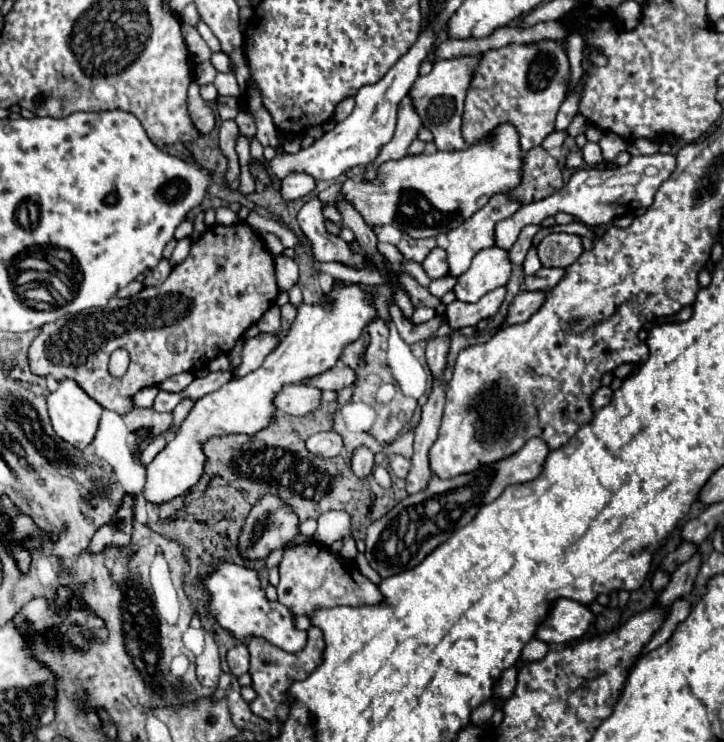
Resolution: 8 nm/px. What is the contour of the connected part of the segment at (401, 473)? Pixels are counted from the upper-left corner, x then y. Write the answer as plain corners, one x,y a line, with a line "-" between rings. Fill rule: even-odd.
392,456
392,470
394,470
394,474
398,476
398,478
406,478
406,474
408,474
408,470
410,470
410,462
406,460
406,458
402,458
402,456

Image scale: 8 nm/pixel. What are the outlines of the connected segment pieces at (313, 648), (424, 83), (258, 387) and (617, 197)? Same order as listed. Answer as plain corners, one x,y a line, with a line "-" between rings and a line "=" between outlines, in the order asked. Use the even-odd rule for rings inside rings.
308,632
308,642
306,646
296,652
284,652
264,638
250,638
248,640
248,652
250,652
250,678
252,678
252,688
256,692
256,698
250,702
250,710
274,724
282,724
288,718
292,698
288,696
290,686
296,680
304,680
320,662
322,662
322,652
324,652
324,638
322,632
=
460,56
452,60
434,62
432,72
428,76
418,76
414,86
408,92
414,104
414,110
422,120
422,126
426,126
434,134
434,142
438,150
468,148
468,144
460,134
460,124
462,124
462,108
464,108
468,82
472,80
472,70
476,70
478,60
480,60
478,56
=
336,280
324,300
326,306
298,308
296,320
292,322
288,334
280,340
276,350
268,354
258,370
244,378
230,380
220,390
200,398
194,404
194,408
182,422
176,438
170,440
166,448
146,468
148,476
142,492
146,500
162,504
176,496
182,496
204,474
204,452
200,450
204,440
224,434
256,434
258,430
268,426
276,414
272,398
282,390
284,384
302,382
302,378
310,378
330,370
338,362
342,350
348,344
356,342
362,330
378,318
372,294
362,290
358,284
346,284
=
652,154
652,156
632,156
626,166
606,170
606,168
582,168
572,174
572,178
564,184
562,190
552,196
522,206
514,216
500,220
494,228
494,244
502,250
510,250
516,242
520,230
528,224
540,224
546,216
556,216
558,212
572,214
586,226
602,226
610,224
620,216
628,216
628,208
648,208
654,202
654,194
658,186
670,178
676,168
676,158
672,154

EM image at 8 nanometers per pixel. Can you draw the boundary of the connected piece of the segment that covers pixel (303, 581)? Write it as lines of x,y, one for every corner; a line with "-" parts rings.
316,542
284,548
284,556
278,564
278,570
278,602
290,608
294,616
310,614
314,608
320,606
376,606
384,602
384,596
378,590
378,586
372,584
364,574
360,574
354,560
346,560
340,554
334,554
330,548

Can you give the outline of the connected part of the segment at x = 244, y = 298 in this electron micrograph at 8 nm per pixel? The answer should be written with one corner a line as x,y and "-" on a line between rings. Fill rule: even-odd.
238,222
238,224
234,224
234,226
210,226
210,228
200,236
200,240
192,244
188,258
186,258
184,262
180,262
178,266
174,266
172,274
168,276
168,280
166,280
164,284
154,286
154,288
142,288
142,292
136,294
136,296
132,296
132,298
118,298
118,296
114,296
114,298
110,298
110,302
108,302
106,308
100,308
100,310
84,310
82,314
58,318
56,322
42,326
42,328
40,328
40,334
36,336
36,340
34,340
32,346
30,346
30,354
28,354
30,366
32,366
32,372
34,372
34,374
40,374
40,376
54,376
56,380
60,380
60,378
76,378
76,382
80,382
80,388
82,388
92,400
96,400
102,408
108,408
108,410
118,412
118,414
126,414
128,410
132,410
132,396
134,396
138,390
142,390
142,388
146,388
146,386
158,386
162,380
166,380
166,378
170,378
170,376
174,376
174,374
180,374
180,372
192,372
192,374
194,374
194,372
206,368
208,362
214,360
216,356
230,352
230,350
236,346
236,342
242,338
242,334
244,334
252,324
256,324
256,322
260,320
260,316
262,316
270,306
276,304
278,294
280,294
280,290
278,290
278,286
276,286
276,276
274,276
274,256
272,256
272,254
268,252
268,248
264,246
264,240
262,240
250,226
244,226
244,222
-
116,348
124,348
124,350
128,350
128,354
130,354
130,368
128,368
128,372
126,372
122,378
114,378
114,376
108,372
108,360
110,360
110,354
112,354

